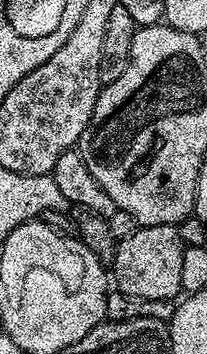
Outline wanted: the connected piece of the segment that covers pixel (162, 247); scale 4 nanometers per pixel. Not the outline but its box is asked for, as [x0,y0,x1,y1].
[110,226,185,299]

